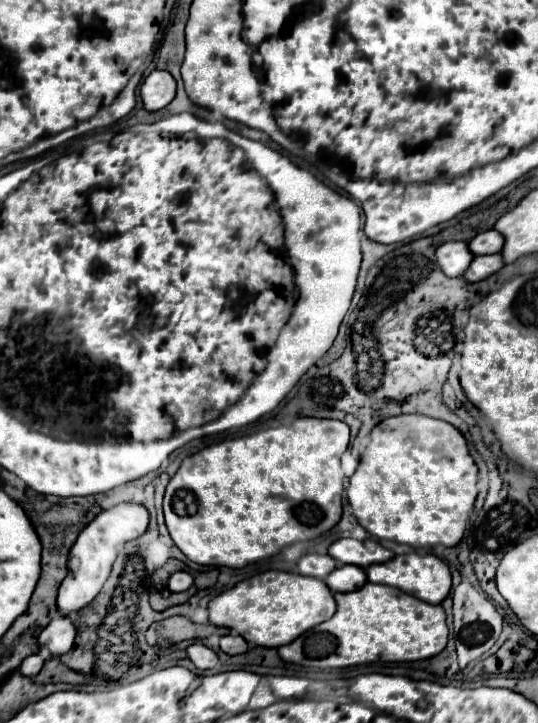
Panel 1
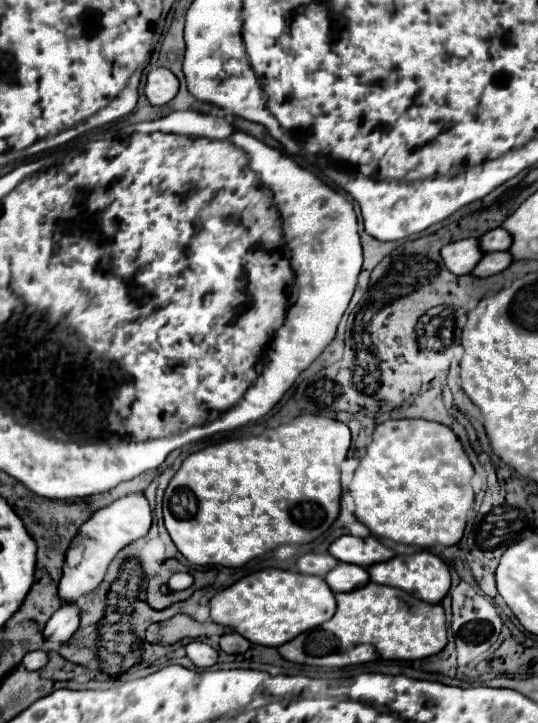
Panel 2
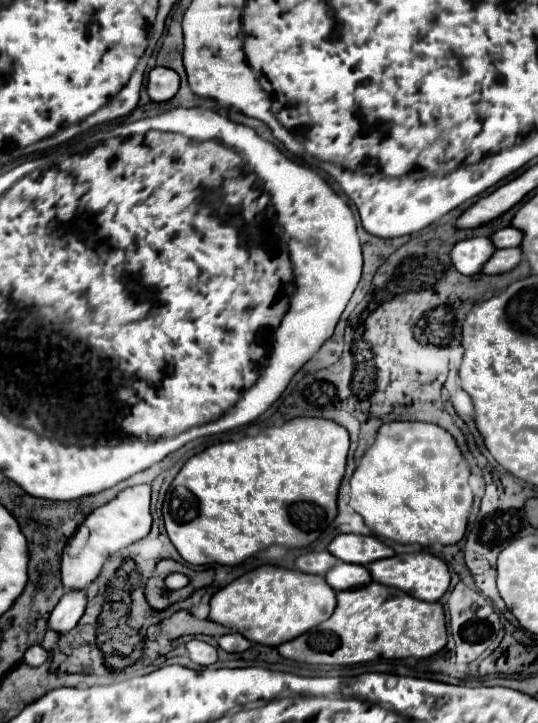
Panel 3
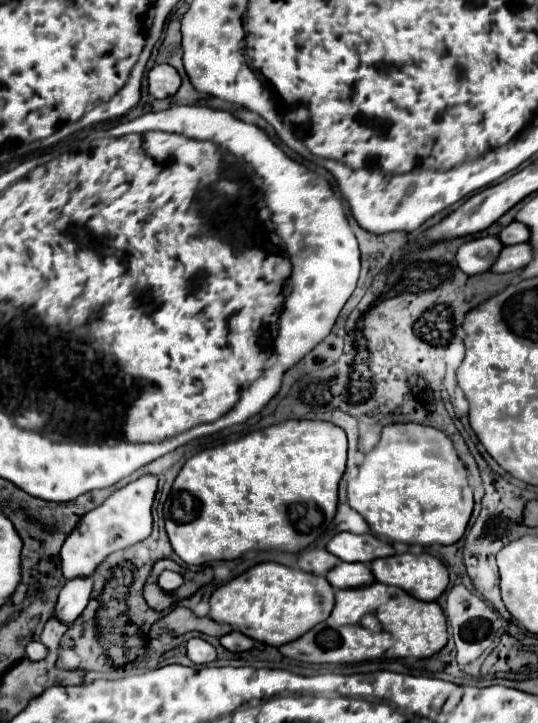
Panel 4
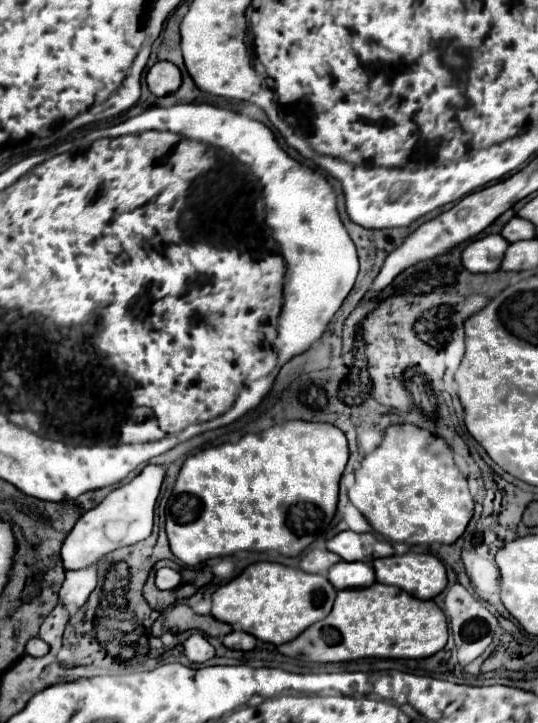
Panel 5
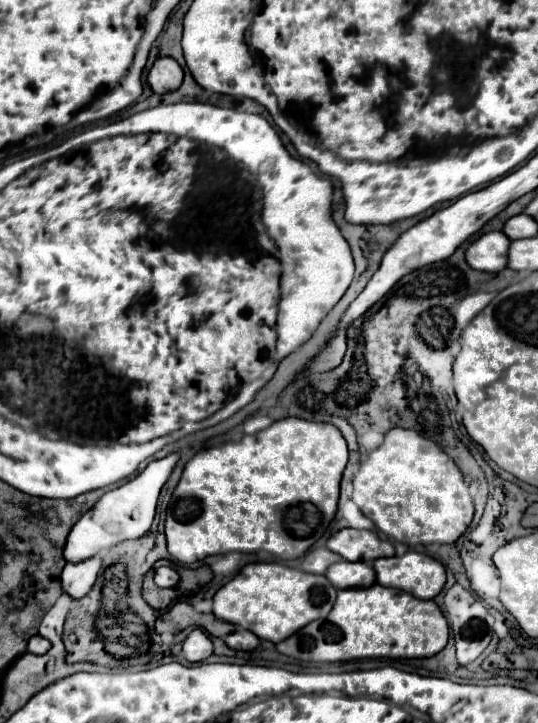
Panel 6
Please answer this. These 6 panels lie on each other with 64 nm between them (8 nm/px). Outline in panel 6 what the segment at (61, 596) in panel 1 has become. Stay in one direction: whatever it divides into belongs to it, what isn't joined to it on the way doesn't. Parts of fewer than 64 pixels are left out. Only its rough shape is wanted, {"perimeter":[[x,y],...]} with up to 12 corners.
{"perimeter":[[180,454],[106,492],[70,530],[78,564],[150,532]]}

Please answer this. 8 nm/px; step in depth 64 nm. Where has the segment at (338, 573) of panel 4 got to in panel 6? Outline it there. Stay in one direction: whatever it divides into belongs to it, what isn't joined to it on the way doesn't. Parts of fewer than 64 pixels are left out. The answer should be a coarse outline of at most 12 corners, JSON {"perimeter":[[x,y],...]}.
{"perimeter":[[338,562],[326,572],[330,584],[368,588],[376,572],[368,562]]}

